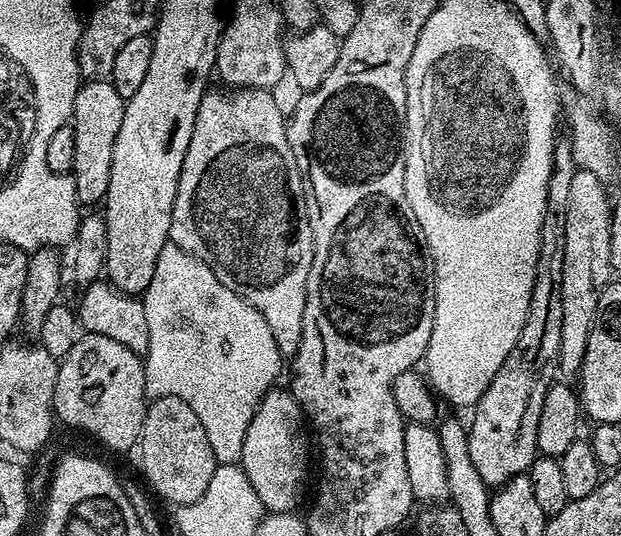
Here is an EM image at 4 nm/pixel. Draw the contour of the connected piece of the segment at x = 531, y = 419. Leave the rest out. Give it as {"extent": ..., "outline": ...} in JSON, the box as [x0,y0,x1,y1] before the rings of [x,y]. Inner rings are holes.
{"extent":[467,140,577,488],"outline":[[[568,140],[557,141],[552,153],[552,171],[546,196],[546,212],[542,212],[542,232],[538,236],[538,264],[534,276],[534,288],[530,292],[530,308],[526,312],[526,324],[502,368],[490,380],[486,392],[477,400],[471,411],[472,424],[467,427],[469,456],[479,476],[489,488],[505,486],[514,476],[525,473],[538,457],[536,441],[538,424],[542,416],[542,404],[546,392],[557,381],[560,368],[560,345],[562,344],[562,259],[566,256],[566,211],[570,209],[570,180],[574,180],[577,167],[571,155]]]}

